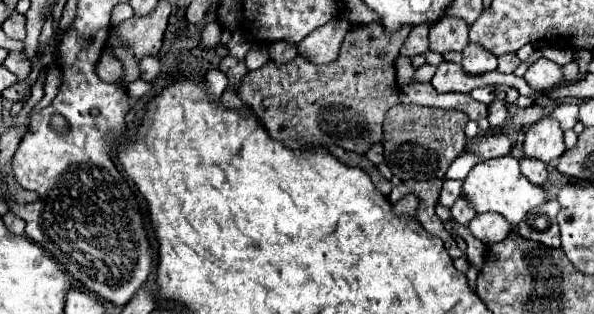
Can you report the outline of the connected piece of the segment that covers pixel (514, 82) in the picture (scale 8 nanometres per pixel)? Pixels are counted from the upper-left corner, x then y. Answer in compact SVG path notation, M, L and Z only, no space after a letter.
M441 63L437 67L435 77L431 79L431 85L439 91L439 93L469 93L475 87L485 87L485 85L509 85L515 87L521 95L533 97L537 91L533 91L523 77L515 77L515 75L505 75L499 71L491 71L489 75L465 75L465 71L461 71L461 65L457 63Z

